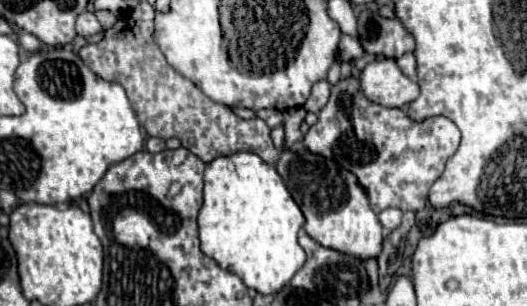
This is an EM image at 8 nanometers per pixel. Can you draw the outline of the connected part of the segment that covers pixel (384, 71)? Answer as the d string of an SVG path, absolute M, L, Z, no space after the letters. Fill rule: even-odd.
M381 58L367 64L359 80L363 94L371 102L389 108L401 108L419 96L419 84L405 76L393 58Z

